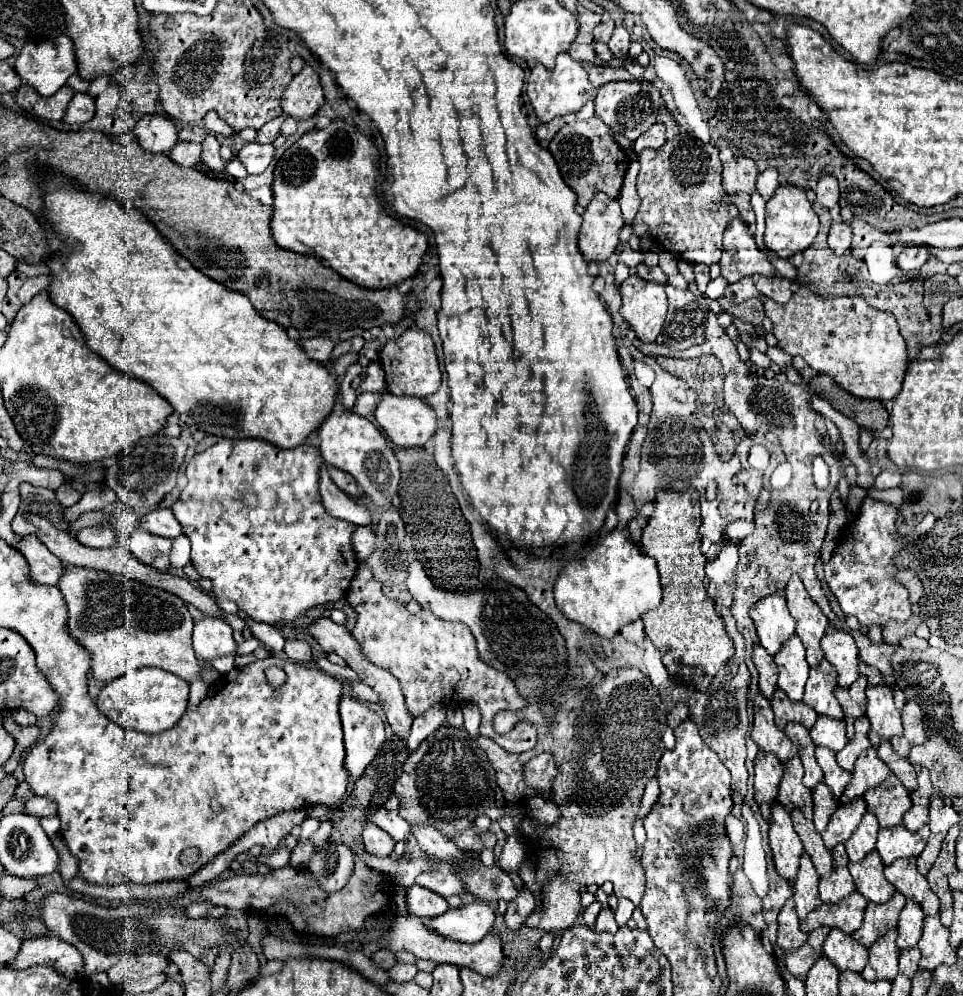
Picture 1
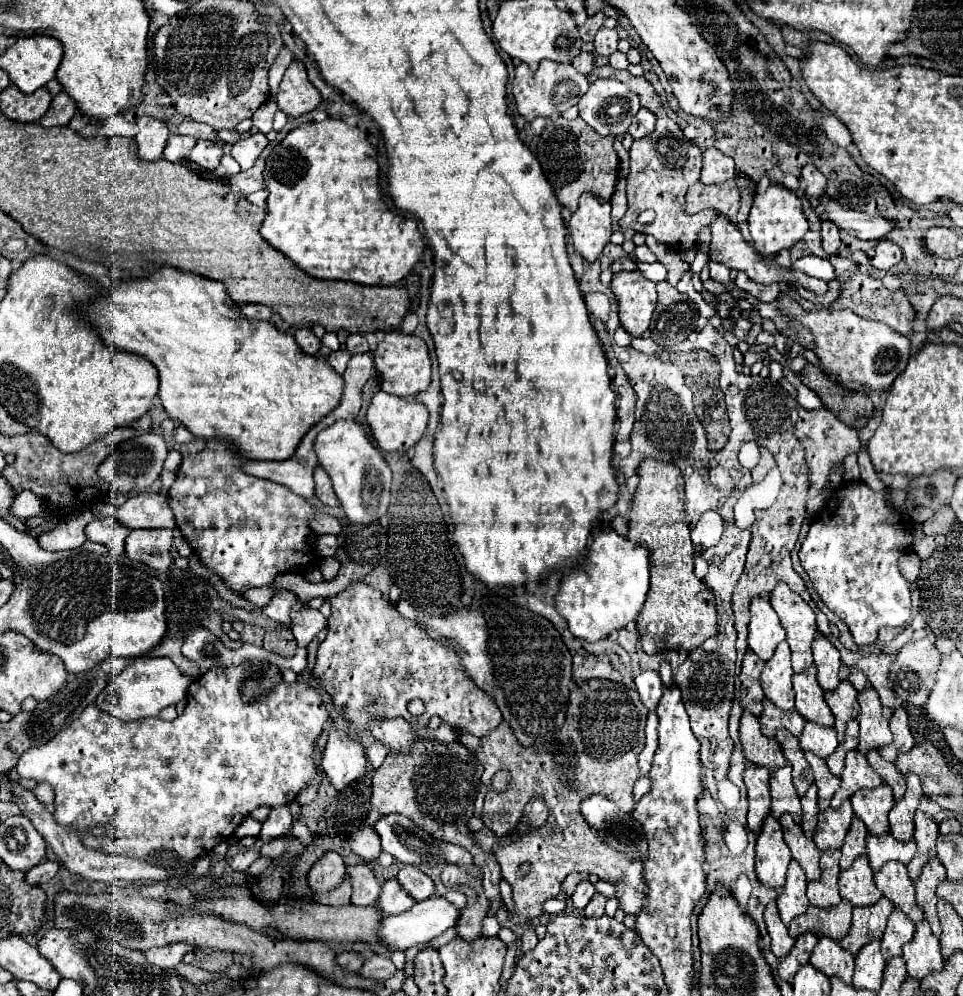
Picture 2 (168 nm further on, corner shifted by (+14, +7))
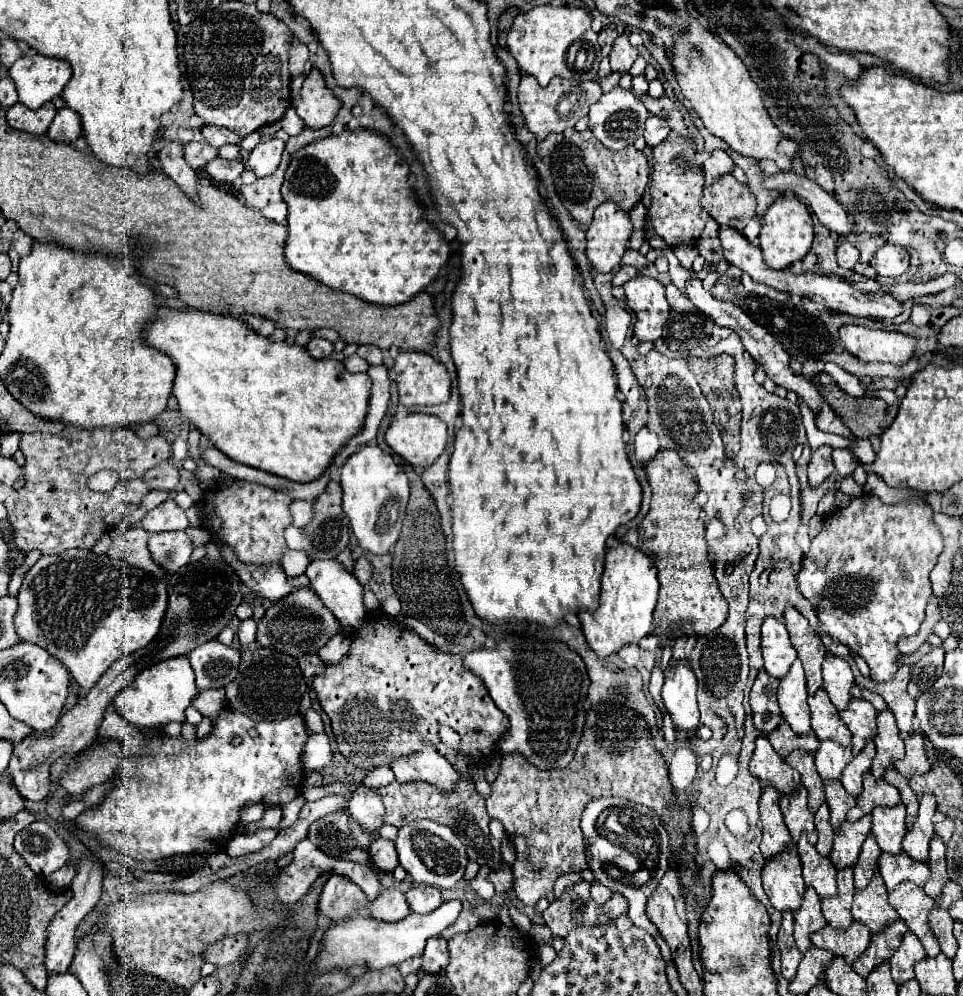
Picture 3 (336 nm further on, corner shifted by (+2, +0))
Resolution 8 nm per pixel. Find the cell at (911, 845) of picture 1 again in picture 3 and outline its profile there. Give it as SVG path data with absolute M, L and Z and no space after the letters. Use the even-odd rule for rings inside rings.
M883 852L879 856L879 872L885 880L887 890L893 890L903 880L911 880L911 882L923 886L931 874L927 864L909 858L909 854L905 854L905 852L901 852L901 854Z

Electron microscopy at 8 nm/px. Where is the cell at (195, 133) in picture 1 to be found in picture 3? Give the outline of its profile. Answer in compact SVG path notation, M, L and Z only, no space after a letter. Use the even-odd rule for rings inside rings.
M205 126L201 130L203 138L207 144L215 146L215 148L221 148L223 144L239 144L239 136L227 128L215 128L215 126Z

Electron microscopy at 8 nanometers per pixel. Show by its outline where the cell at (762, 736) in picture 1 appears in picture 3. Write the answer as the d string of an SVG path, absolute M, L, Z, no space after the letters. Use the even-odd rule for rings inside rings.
M761 734L757 738L757 748L753 752L749 770L755 778L775 786L781 794L795 790L801 784L801 774L797 774L789 764L773 750L769 738Z

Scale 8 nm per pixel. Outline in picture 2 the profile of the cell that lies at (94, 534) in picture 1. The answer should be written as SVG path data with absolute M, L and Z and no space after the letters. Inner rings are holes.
M107 517L101 521L91 521L85 527L85 535L91 541L103 543L115 559L125 559L125 539L129 535L129 527L121 525L117 517Z

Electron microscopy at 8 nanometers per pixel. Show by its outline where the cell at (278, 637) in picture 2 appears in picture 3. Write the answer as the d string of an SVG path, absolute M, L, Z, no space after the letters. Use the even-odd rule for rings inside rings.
M307 654L303 658L299 658L299 666L301 666L301 672L307 676L307 678L315 678L323 668L325 668L325 662L321 662L317 656L313 654Z

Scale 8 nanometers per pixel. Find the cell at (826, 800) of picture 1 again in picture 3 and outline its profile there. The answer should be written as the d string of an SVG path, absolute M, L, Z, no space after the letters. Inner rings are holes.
M825 802L815 812L815 828L819 832L819 842L815 844L815 848L821 856L827 856L831 852L831 846L833 846L833 828L829 824L829 810L827 810Z

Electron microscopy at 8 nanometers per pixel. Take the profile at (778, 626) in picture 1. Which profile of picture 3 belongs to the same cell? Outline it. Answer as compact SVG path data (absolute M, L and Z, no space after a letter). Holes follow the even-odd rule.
M773 616L765 618L765 622L763 622L761 648L763 648L765 670L775 678L783 678L787 674L789 666L797 658L797 652L787 634L787 626Z

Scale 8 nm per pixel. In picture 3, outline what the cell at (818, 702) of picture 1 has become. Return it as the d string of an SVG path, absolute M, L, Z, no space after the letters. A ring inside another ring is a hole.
M819 688L813 696L809 696L811 708L811 730L817 734L819 740L835 740L841 746L851 746L851 734L837 708L831 704L827 692Z

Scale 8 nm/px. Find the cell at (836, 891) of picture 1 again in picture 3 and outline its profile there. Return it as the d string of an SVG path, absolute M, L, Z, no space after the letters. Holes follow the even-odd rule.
M845 868L837 872L837 886L839 892L835 896L823 898L823 914L833 928L845 928L853 922L851 916L851 902L855 894L853 868Z

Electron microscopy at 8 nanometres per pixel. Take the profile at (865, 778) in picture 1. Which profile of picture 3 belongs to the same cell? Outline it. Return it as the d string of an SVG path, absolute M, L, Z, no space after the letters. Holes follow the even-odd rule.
M865 774L863 778L863 792L857 796L857 804L849 810L847 820L855 822L861 816L869 814L873 810L873 806L895 806L899 804L899 790L895 786L889 786L883 780L873 778L873 774Z

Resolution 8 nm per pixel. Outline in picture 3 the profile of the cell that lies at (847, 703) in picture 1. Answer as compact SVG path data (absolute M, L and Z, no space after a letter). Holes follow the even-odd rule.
M851 698L849 706L841 712L843 722L853 734L853 756L857 756L863 750L865 740L871 740L877 734L875 716L877 710L863 698Z

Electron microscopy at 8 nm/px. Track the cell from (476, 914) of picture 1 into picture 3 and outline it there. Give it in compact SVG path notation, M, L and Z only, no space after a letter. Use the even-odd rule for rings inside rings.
M451 900L451 902L443 902L439 908L435 908L429 914L409 914L407 918L399 920L399 922L381 922L375 920L371 916L363 918L363 916L355 916L345 920L343 924L335 924L331 928L325 930L323 938L321 938L321 946L319 946L319 956L315 960L317 972L323 974L331 968L349 968L355 964L367 964L369 970L379 970L385 966L399 966L401 962L421 956L425 942L429 938L441 936L441 932L445 928L449 928L459 912L461 912L461 902L459 900Z

